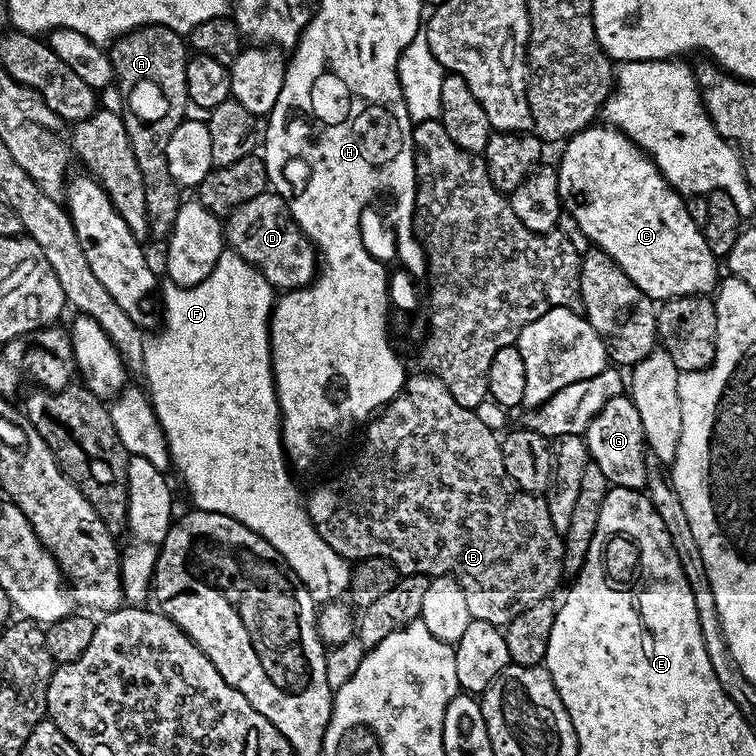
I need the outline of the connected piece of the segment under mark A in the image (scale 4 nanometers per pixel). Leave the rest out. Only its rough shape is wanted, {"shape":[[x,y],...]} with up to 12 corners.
{"shape":[[147,24],[107,49],[148,230],[182,203],[166,142],[190,112],[181,33]]}

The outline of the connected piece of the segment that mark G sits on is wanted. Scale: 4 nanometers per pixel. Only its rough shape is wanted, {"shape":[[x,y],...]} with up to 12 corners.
{"shape":[[631,395],[583,432],[609,485],[643,489],[646,445]]}

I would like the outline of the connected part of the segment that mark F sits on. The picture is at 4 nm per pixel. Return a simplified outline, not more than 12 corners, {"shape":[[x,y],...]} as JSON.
{"shape":[[223,252],[162,288],[142,376],[193,505],[317,605],[352,564],[288,473],[274,289]]}

